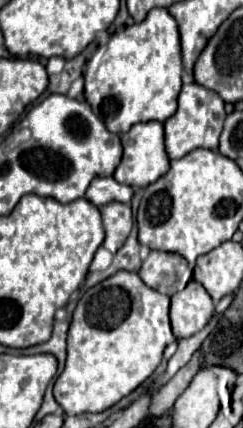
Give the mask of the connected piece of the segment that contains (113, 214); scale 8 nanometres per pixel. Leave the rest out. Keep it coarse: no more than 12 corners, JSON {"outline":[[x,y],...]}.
{"outline":[[111,202],[99,208],[105,242],[117,252],[131,228],[131,206]]}

